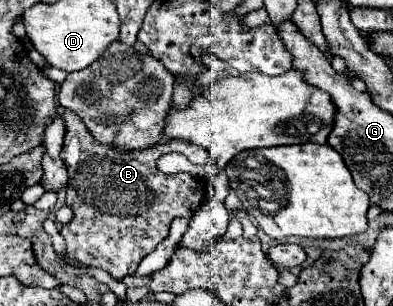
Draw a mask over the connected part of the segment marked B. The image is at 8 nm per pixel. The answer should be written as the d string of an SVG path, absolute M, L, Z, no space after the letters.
M60 107L60 115L68 129L62 147L62 161L70 177L66 205L74 211L72 221L60 229L66 241L66 257L84 267L104 269L114 279L132 275L138 263L168 237L170 223L176 217L190 219L212 197L212 189L206 189L205 182L190 173L162 173L156 167L158 157L178 151L192 163L210 163L210 155L206 149L182 141L136 151L118 151L94 141L76 113Z

